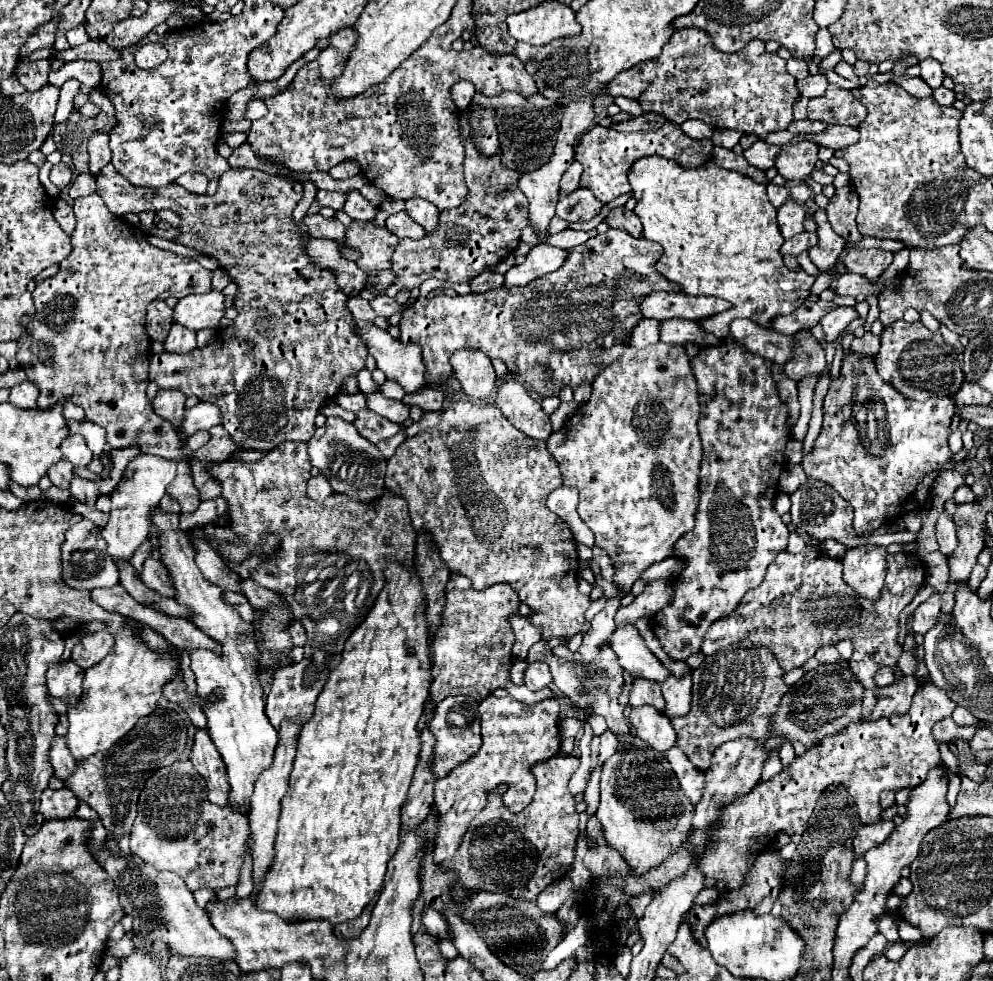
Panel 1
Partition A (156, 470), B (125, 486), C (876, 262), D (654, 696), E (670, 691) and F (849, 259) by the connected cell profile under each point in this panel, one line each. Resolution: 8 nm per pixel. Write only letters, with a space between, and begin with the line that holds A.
A B
C F
D
E

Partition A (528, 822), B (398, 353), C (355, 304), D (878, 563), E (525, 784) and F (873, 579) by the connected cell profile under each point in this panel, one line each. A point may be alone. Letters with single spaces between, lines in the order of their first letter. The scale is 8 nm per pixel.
A
B
C
D F
E

